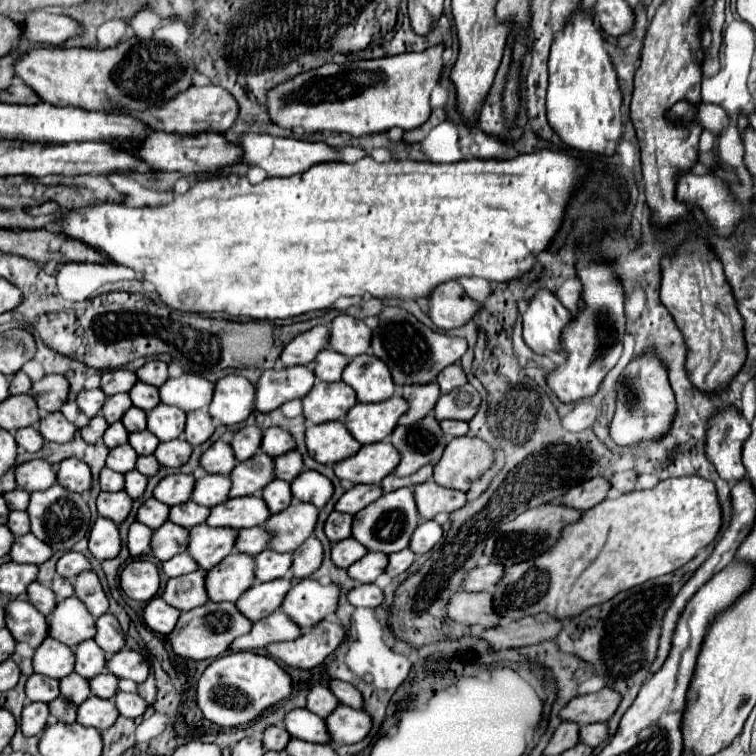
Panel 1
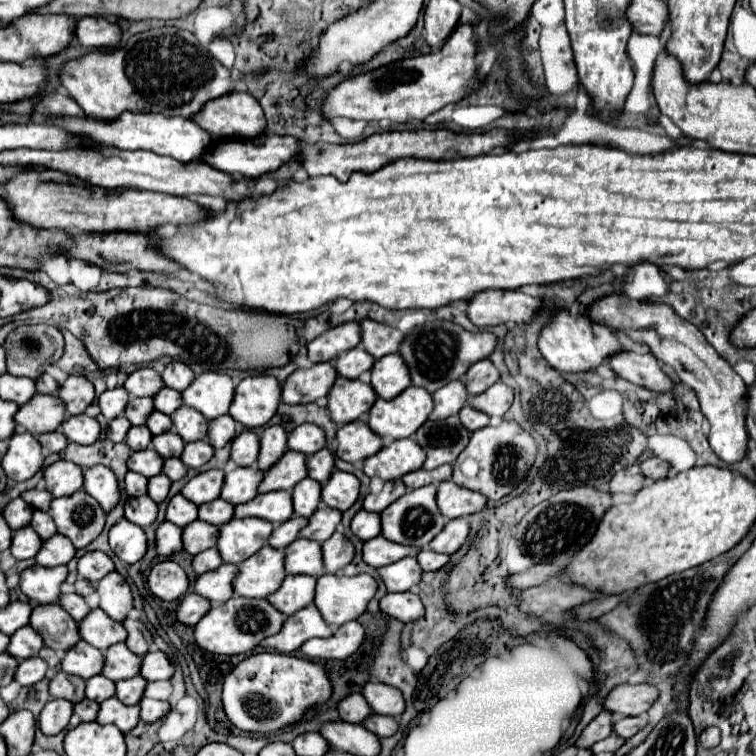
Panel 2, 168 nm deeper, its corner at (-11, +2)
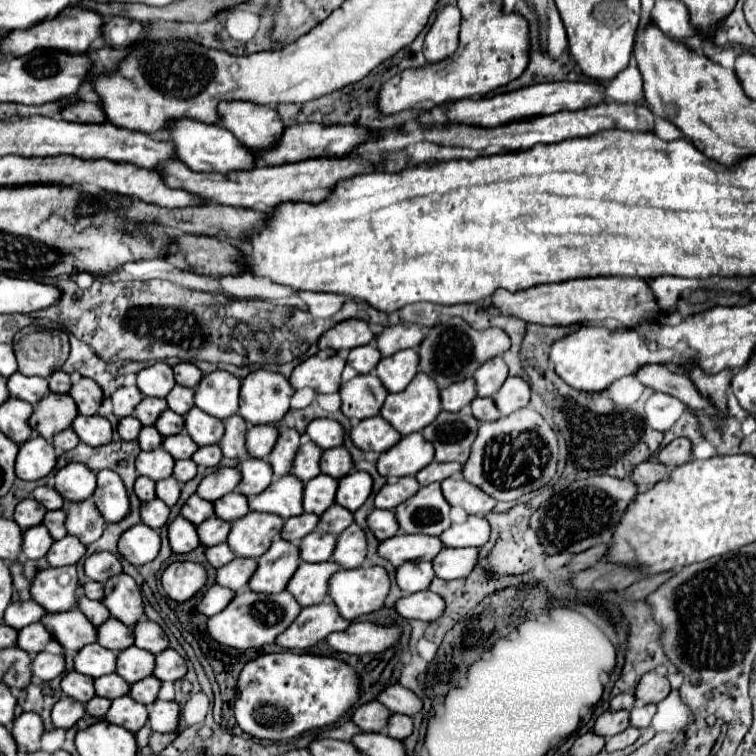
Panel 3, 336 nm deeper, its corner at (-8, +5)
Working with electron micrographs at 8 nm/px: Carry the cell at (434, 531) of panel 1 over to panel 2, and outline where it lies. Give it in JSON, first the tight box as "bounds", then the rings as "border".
{"bounds":[429,517,469,555],"border":[[[465,517],[451,519],[451,521],[445,523],[443,531],[435,539],[431,539],[429,549],[435,551],[435,553],[451,555],[451,553],[455,553],[463,545],[467,535],[469,535],[469,521]]]}

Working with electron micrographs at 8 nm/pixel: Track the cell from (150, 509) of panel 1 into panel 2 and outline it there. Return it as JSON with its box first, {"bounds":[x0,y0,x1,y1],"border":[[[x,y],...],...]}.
{"bounds":[165,495,197,527],"border":[[[175,495],[167,505],[165,519],[177,527],[185,527],[197,519],[197,505],[187,501],[183,495]]]}

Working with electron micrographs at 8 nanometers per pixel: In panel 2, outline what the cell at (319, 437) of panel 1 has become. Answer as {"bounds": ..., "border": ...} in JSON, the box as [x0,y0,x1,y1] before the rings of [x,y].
{"bounds":[335,419,383,463],"border":[[[359,419],[341,425],[337,429],[335,439],[339,443],[337,457],[347,463],[367,459],[371,453],[377,453],[383,445],[381,437],[375,437],[375,433],[371,433],[367,429],[367,423],[359,421]]]}

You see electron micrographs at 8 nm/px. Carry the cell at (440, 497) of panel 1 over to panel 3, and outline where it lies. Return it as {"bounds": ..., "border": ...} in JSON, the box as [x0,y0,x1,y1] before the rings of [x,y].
{"bounds":[442,478,496,514],"border":[[[448,478],[442,482],[442,494],[450,506],[460,506],[468,514],[488,514],[494,510],[496,500],[490,498],[486,492],[476,488],[464,478]]]}

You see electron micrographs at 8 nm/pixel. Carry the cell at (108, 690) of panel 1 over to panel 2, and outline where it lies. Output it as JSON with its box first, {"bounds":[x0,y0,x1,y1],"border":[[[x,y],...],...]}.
{"bounds":[115,675,145,705],"border":[[[141,675],[137,677],[131,677],[131,679],[121,679],[115,683],[117,691],[115,691],[115,697],[125,703],[125,705],[137,705],[141,695],[143,695],[143,689],[145,689],[145,679]]]}

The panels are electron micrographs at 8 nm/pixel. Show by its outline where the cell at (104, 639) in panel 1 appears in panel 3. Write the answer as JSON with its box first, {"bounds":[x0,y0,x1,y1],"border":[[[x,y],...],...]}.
{"bounds":[134,620,168,654],"border":[[[142,620],[134,626],[134,636],[136,636],[136,646],[144,648],[152,654],[160,654],[168,648],[168,638],[164,630],[152,622],[152,620]]]}

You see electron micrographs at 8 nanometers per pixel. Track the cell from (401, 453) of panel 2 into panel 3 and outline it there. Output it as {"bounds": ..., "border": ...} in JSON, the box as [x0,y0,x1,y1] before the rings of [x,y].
{"bounds":[378,432,434,478],"border":[[[420,432],[404,436],[394,448],[386,450],[378,458],[378,472],[386,478],[416,476],[418,470],[434,460],[432,442],[424,440]]]}

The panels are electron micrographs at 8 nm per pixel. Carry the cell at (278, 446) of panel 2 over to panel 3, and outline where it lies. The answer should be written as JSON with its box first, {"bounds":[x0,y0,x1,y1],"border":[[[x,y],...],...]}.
{"bounds":[268,428,300,480],"border":[[[292,428],[282,430],[272,454],[268,456],[268,462],[274,468],[274,478],[276,480],[286,476],[292,470],[292,462],[294,462],[294,456],[296,456],[298,448],[300,448],[300,432],[292,430]]]}

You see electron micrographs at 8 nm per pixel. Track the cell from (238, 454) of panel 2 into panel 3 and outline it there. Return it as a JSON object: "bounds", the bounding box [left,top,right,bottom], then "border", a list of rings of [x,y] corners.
{"bounds":[246,424,278,458],"border":[[[268,424],[268,426],[252,426],[248,430],[248,436],[246,436],[246,448],[250,452],[250,456],[254,458],[268,458],[268,454],[272,452],[276,440],[278,440],[278,428],[276,428],[276,434],[274,434],[274,426]]]}

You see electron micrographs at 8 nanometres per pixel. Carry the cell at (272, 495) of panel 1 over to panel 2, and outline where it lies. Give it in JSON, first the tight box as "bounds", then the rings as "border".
{"bounds":[293,477,319,517],"border":[[[305,477],[293,487],[293,511],[299,517],[309,517],[319,507],[319,483]]]}

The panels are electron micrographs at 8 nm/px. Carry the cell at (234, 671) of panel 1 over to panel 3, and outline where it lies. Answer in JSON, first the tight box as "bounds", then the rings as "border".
{"bounds":[234,654,360,740],"border":[[[264,654],[248,662],[238,678],[234,716],[238,726],[260,740],[290,740],[302,732],[336,724],[360,698],[358,672],[342,660],[314,654]]]}

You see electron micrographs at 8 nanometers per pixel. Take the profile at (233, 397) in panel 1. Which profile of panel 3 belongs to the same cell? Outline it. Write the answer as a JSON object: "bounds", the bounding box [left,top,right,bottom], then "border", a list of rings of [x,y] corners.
{"bounds":[240,370,290,424],"border":[[[254,370],[242,380],[240,416],[250,424],[274,424],[290,410],[290,382],[270,370]]]}

